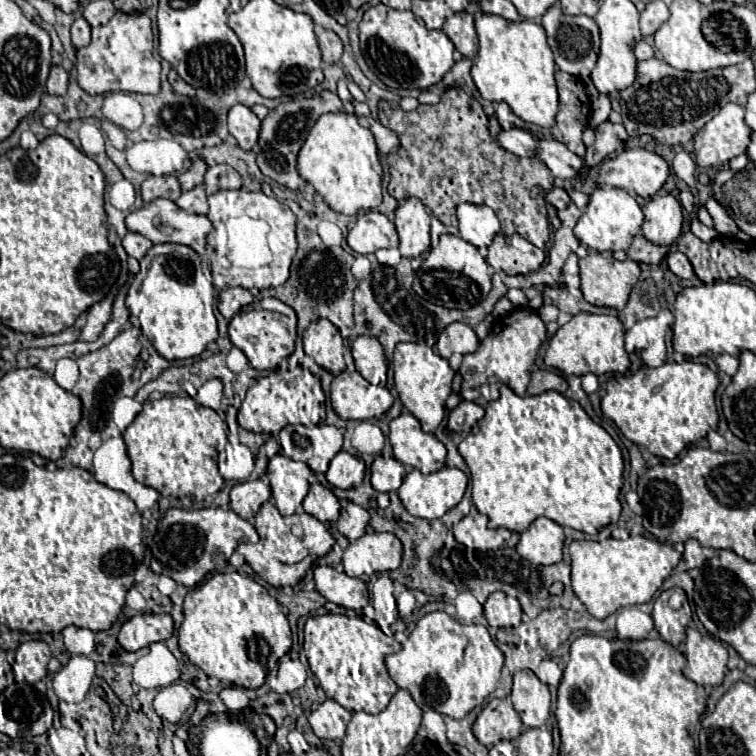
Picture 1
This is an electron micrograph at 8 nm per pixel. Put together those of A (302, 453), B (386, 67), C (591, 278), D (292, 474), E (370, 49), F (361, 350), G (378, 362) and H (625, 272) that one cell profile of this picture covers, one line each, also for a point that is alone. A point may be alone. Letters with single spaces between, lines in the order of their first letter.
A
B E
C H
D
F G

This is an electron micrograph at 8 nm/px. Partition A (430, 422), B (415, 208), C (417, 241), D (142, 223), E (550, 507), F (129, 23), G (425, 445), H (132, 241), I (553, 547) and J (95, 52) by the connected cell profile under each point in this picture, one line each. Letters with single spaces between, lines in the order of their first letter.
A
B C
D
E
F J
G
H
I

